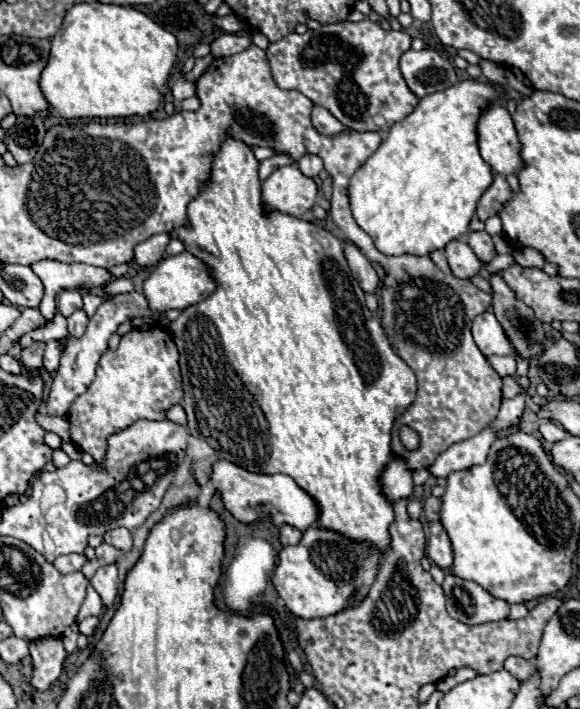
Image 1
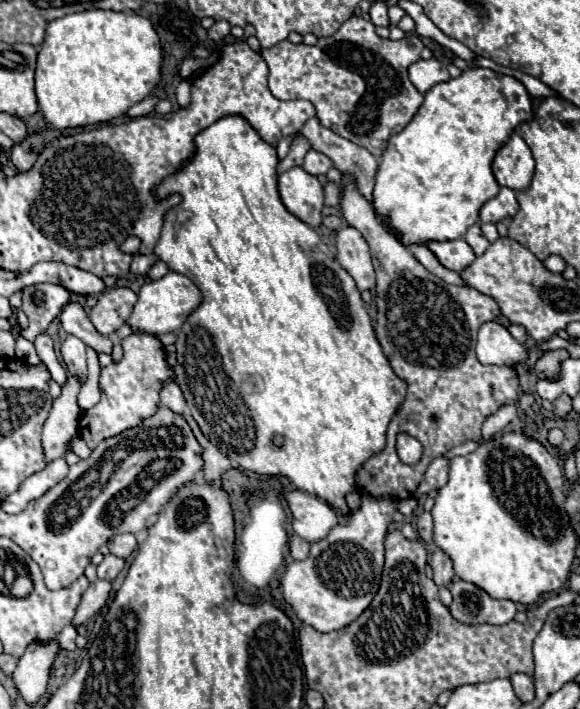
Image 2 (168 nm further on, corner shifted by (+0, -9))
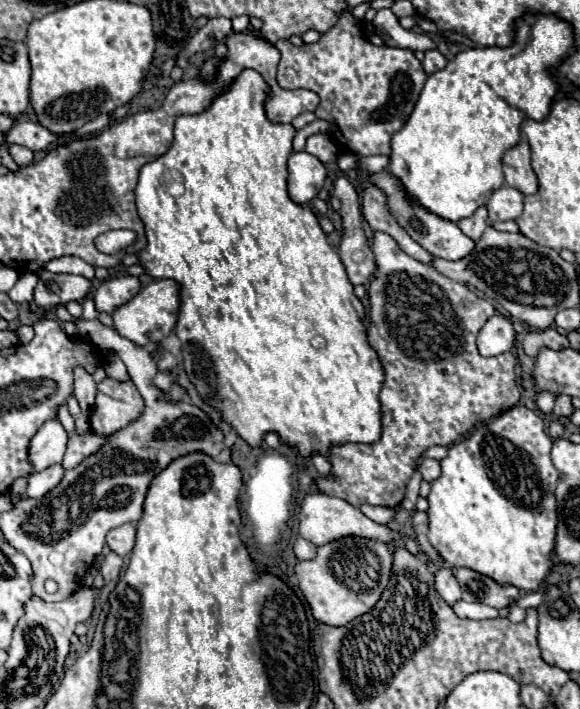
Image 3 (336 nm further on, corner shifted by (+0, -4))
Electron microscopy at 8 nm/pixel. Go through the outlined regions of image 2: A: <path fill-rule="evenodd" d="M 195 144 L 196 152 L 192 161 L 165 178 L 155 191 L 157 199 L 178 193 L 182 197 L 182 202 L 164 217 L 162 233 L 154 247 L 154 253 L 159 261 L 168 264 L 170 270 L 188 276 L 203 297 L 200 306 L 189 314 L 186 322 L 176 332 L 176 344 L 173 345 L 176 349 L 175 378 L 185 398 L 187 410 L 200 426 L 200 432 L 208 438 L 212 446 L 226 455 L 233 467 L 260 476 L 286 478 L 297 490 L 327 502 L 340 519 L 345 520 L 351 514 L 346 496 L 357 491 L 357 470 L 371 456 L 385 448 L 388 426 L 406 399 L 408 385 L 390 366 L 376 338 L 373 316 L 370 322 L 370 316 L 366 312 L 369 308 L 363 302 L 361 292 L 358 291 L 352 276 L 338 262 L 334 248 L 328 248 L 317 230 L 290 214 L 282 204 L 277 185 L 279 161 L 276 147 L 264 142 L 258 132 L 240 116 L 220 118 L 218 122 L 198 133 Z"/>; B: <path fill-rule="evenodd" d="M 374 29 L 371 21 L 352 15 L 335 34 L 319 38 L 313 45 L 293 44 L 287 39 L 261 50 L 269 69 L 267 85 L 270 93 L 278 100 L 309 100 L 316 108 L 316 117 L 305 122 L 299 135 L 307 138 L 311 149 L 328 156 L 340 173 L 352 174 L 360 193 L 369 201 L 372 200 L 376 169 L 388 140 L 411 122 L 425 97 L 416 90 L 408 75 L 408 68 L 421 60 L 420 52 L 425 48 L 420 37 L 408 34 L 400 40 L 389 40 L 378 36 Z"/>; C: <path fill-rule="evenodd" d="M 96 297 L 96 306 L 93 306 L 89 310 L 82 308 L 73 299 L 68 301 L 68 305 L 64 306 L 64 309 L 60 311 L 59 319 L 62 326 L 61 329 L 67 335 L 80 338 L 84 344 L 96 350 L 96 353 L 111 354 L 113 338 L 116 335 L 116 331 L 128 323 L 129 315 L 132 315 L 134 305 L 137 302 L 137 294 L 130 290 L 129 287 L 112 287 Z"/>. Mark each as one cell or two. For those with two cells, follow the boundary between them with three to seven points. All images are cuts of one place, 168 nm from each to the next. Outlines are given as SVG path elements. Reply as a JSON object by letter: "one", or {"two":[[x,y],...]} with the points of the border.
{"A":"one","B":{"two":[[317,116],[322,125],[349,141],[365,147],[379,160]]},"C":{"two":[[88,310],[87,315],[92,325],[102,335],[112,338]]}}

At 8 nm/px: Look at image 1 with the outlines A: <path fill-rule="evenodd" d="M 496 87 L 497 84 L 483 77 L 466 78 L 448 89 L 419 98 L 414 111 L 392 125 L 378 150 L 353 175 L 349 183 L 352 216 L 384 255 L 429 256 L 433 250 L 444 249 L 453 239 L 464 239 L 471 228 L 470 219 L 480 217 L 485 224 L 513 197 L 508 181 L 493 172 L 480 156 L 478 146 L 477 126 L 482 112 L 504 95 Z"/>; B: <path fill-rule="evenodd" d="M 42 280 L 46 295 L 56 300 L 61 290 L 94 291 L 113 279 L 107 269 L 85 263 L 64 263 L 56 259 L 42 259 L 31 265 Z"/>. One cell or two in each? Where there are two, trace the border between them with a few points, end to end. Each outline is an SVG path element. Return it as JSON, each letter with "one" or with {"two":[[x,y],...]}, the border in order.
{"A":{"two":[[494,173],[491,182],[477,200],[475,216]]},"B":"one"}

